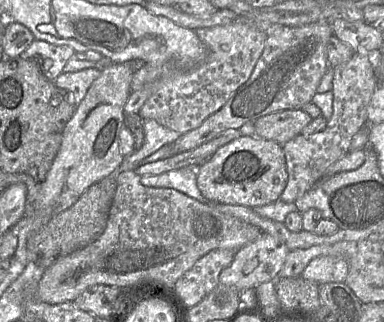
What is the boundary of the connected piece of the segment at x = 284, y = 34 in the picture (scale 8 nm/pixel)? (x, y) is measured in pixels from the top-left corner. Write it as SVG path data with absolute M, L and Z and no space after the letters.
M319 21L298 27L273 25L273 27L266 32L268 38L264 50L250 78L232 94L221 109L210 115L198 128L182 134L175 140L175 142L172 143L175 152L181 153L195 149L218 137L227 130L240 131L240 128L244 124L255 122L265 115L283 110L302 109L303 105L312 102L321 79L330 68L327 60L327 44L331 36L334 35L331 22Z

